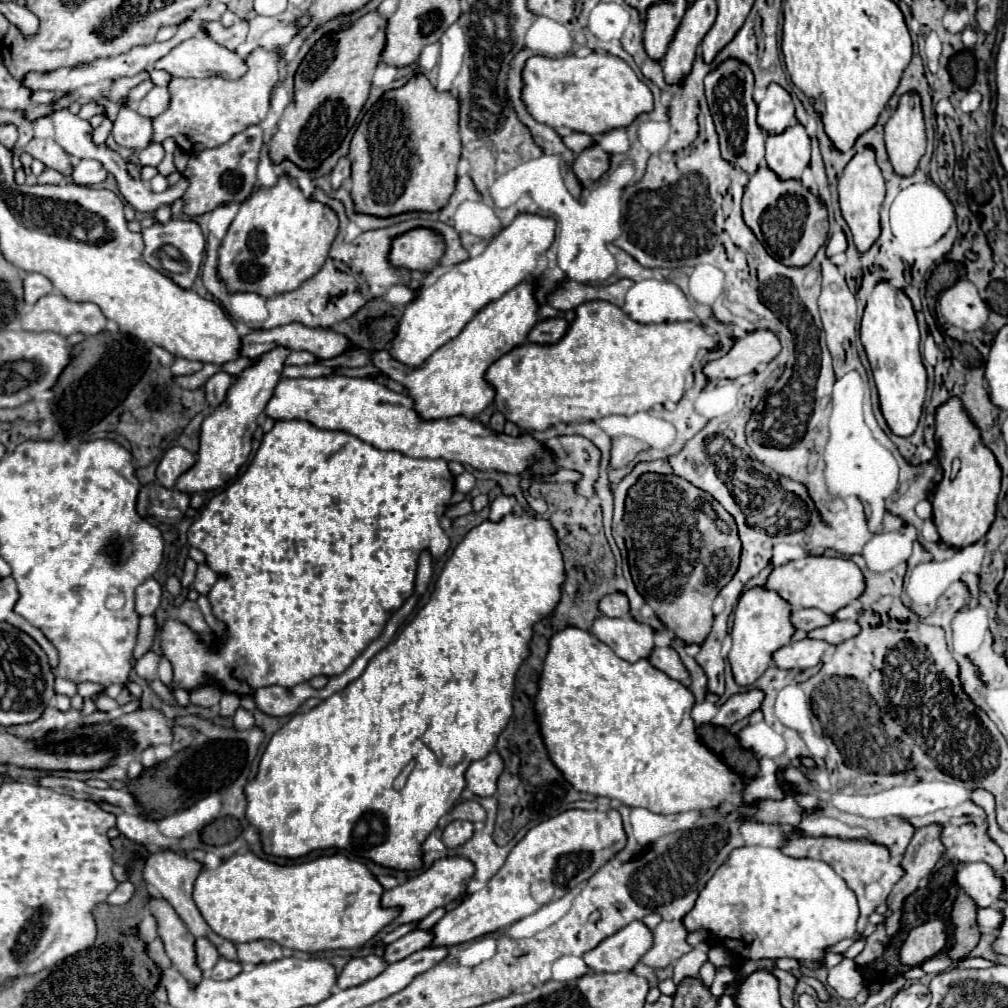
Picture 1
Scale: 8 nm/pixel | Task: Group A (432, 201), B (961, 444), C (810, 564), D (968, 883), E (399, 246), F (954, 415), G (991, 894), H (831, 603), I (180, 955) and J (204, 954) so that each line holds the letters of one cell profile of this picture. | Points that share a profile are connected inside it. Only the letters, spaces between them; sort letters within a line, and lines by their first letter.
A
B F
C H
D G
E
I
J

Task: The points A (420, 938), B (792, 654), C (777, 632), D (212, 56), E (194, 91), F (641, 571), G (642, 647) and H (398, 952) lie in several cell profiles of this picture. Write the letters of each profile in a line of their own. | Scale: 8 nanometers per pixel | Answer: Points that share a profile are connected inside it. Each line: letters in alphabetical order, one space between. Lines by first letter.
A H
B
C
D
E
F
G

